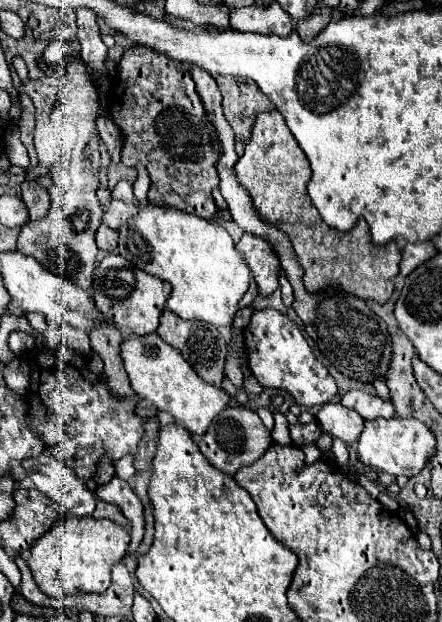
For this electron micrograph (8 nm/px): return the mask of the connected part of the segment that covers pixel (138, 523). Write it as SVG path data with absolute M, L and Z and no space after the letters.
M114 476L108 484L96 488L98 498L102 498L108 504L114 504L122 510L122 514L130 520L132 524L132 542L128 548L128 554L134 554L144 538L144 508L140 498L134 494L132 486L126 480L120 480Z

